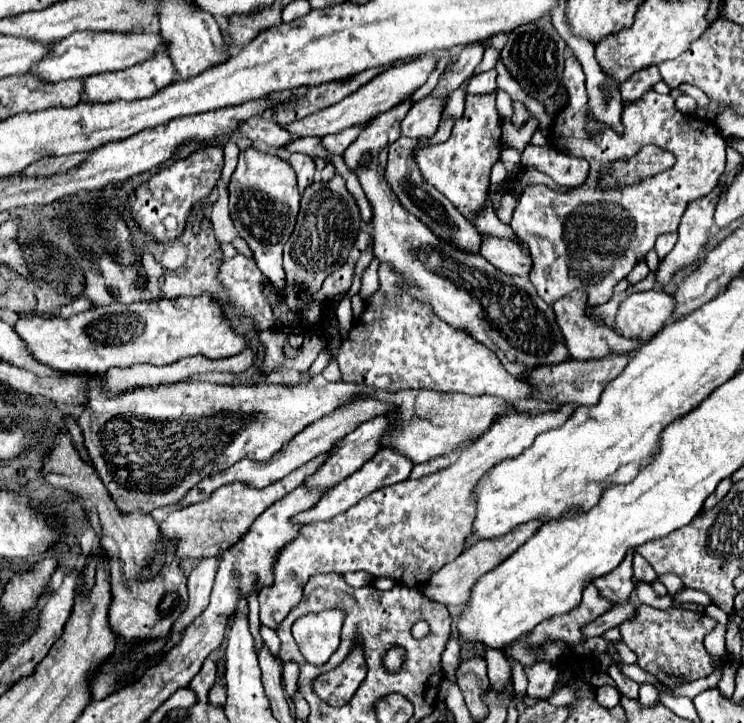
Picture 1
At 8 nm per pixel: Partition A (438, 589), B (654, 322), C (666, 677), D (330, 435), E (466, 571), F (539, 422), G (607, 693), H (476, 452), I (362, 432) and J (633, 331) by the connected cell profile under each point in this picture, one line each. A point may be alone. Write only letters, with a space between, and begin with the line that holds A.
A E
B J
C
D
F H
G
I

